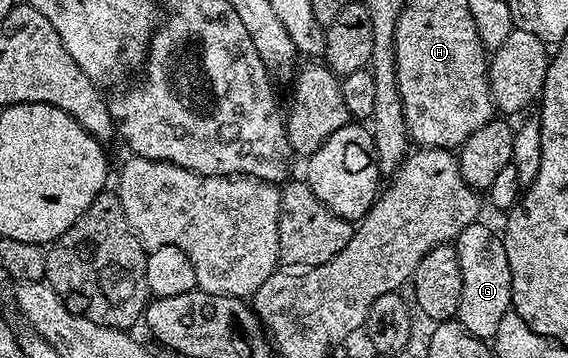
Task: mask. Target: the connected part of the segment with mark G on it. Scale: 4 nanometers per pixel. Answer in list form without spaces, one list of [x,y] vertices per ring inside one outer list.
[[[480,220],[472,222],[456,237],[454,243],[458,264],[462,264],[462,300],[458,320],[474,336],[492,340],[498,332],[502,316],[512,310],[512,281],[503,237],[482,223]]]

